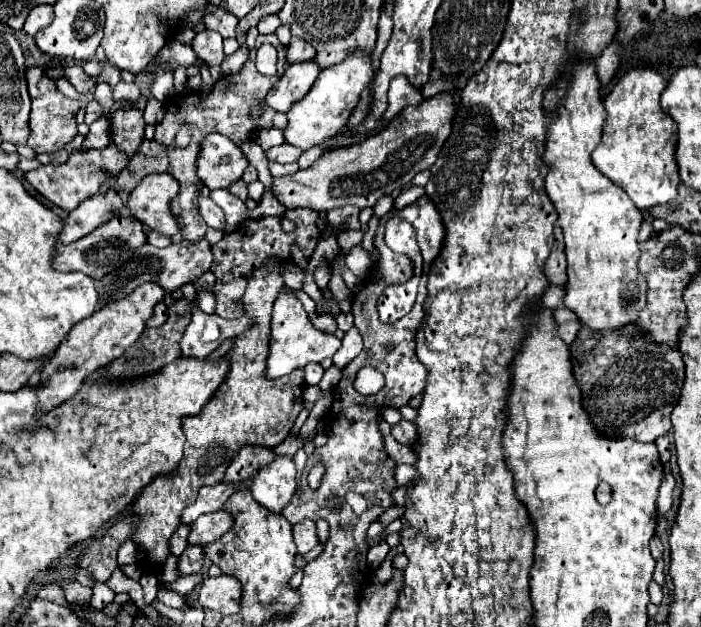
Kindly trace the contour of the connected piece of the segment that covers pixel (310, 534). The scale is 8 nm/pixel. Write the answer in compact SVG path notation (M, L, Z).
M304 520L304 522L294 524L294 540L296 540L298 554L306 554L306 552L310 552L310 550L318 544L316 524L314 524L312 520Z

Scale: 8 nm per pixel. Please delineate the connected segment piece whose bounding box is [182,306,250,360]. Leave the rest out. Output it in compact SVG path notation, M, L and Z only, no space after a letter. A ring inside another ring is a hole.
M198 306L192 310L192 322L186 328L182 338L182 354L184 358L208 358L224 340L234 338L250 324L248 316L236 320L224 320L216 314L204 314Z

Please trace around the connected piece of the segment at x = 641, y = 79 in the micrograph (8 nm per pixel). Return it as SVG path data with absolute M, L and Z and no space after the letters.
M634 68L626 72L604 100L608 118L602 140L592 152L594 166L618 184L640 210L670 202L676 198L680 186L678 164L674 160L676 122L660 108L664 88L666 80L656 70Z

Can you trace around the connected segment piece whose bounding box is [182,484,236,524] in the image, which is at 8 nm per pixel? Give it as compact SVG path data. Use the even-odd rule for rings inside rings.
M218 484L218 486L204 486L198 492L198 498L194 504L190 504L182 514L182 524L192 524L198 516L218 512L224 502L230 498L230 494L236 492L234 484Z

